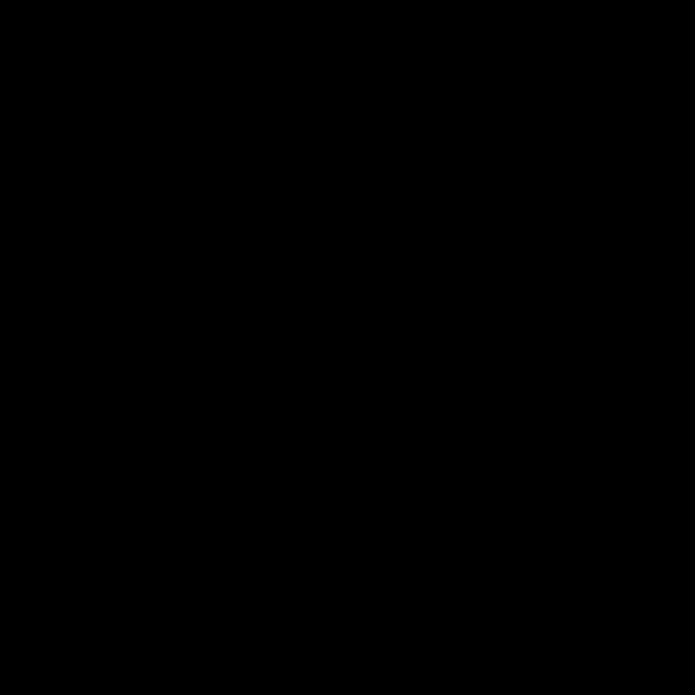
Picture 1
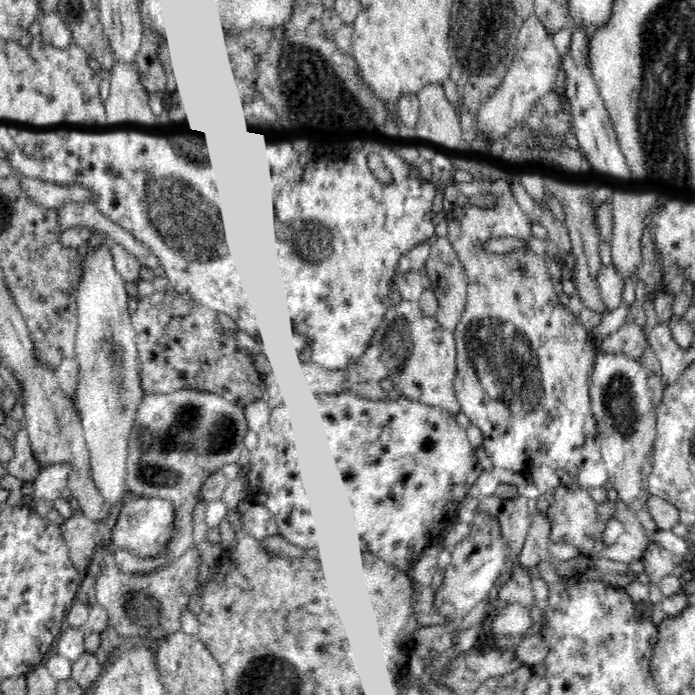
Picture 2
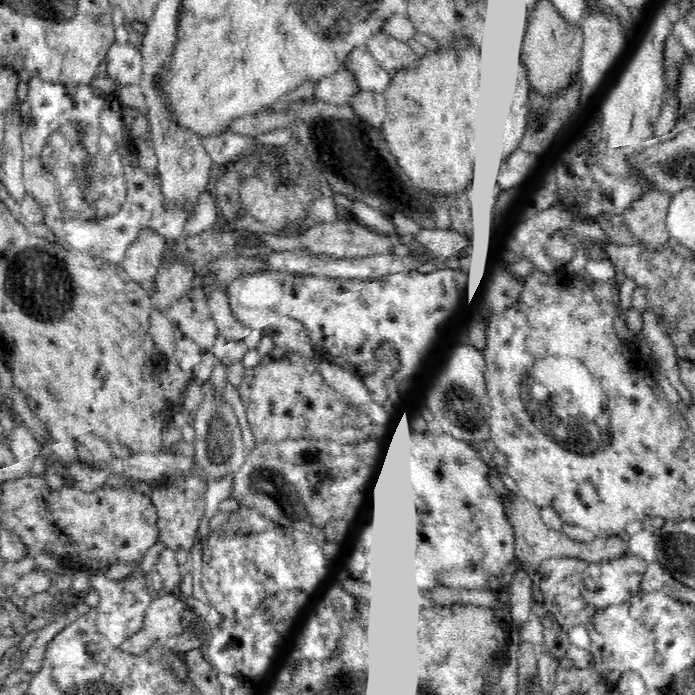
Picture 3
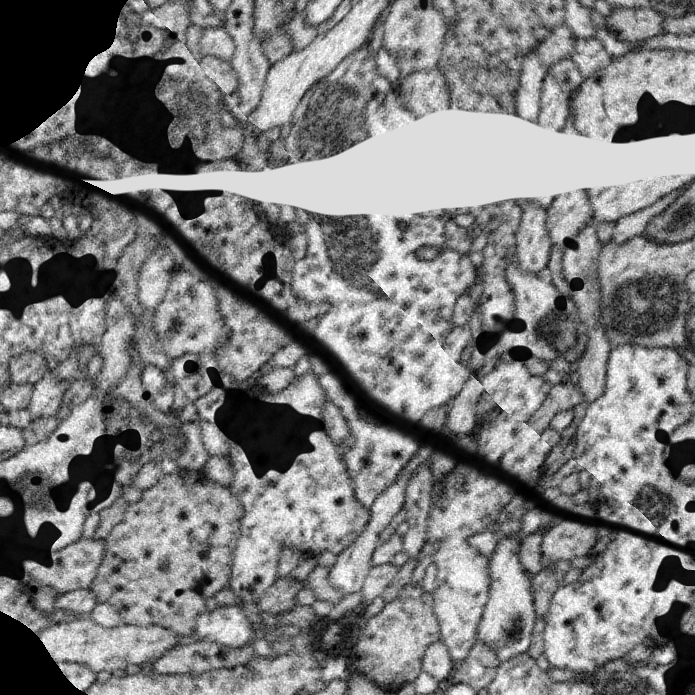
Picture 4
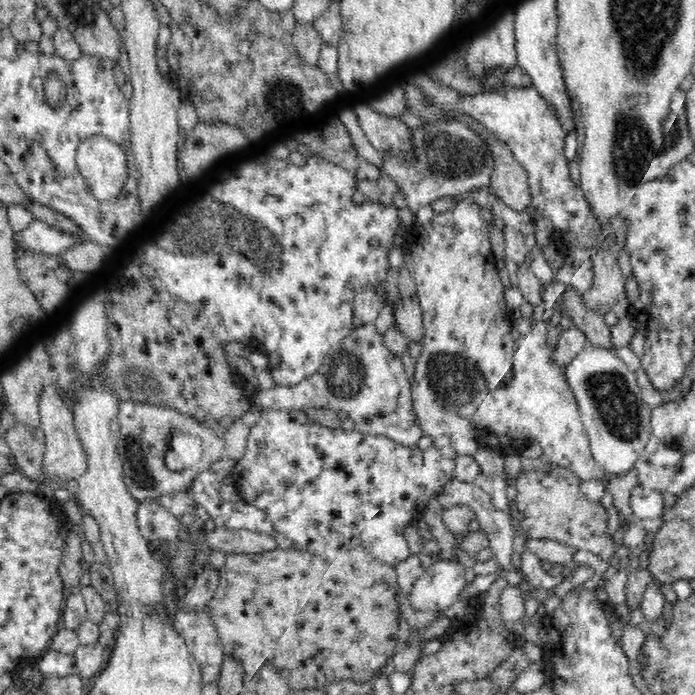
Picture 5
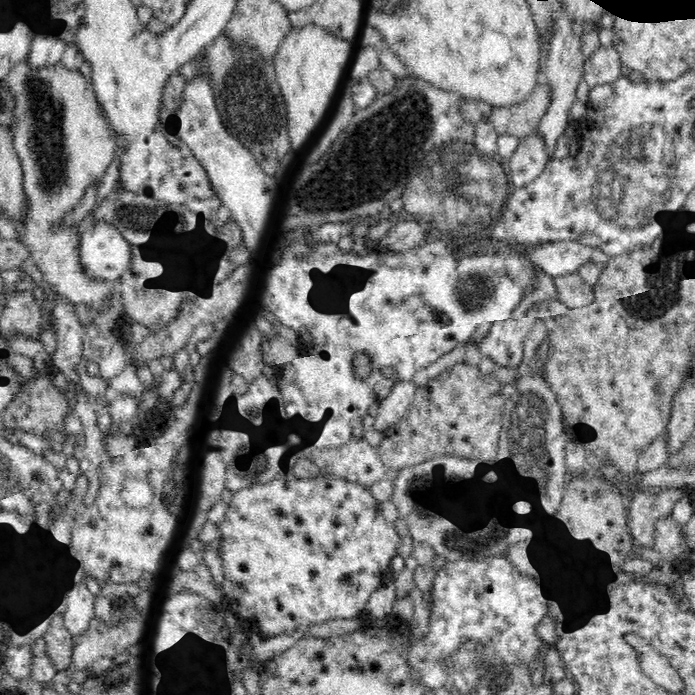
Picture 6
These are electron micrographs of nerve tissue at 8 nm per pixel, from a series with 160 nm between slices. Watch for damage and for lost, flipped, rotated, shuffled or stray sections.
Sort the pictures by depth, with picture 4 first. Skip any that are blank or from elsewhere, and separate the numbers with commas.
4, 5, 2, 6, 3

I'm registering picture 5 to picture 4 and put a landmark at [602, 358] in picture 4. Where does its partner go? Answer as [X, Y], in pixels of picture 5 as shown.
[487, 144]

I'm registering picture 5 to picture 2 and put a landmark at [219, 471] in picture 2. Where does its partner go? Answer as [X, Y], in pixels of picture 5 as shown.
[207, 480]

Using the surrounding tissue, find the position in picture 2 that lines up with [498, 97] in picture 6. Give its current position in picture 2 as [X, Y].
[164, 66]

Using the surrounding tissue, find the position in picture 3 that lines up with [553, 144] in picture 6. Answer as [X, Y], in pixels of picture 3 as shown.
[169, 144]

